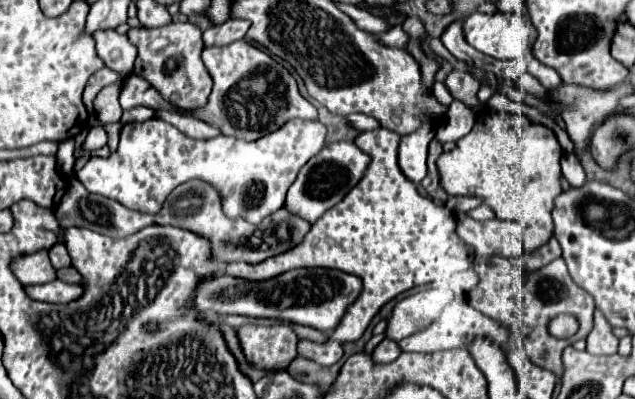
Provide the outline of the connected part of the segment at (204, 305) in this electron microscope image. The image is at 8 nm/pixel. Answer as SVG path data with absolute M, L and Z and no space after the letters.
M300 267L264 281L244 281L238 277L216 275L202 279L196 285L190 307L198 313L214 311L220 315L232 313L244 317L280 319L330 333L330 329L334 329L340 323L346 307L352 305L352 301L360 295L360 289L362 281L356 275L322 267Z

